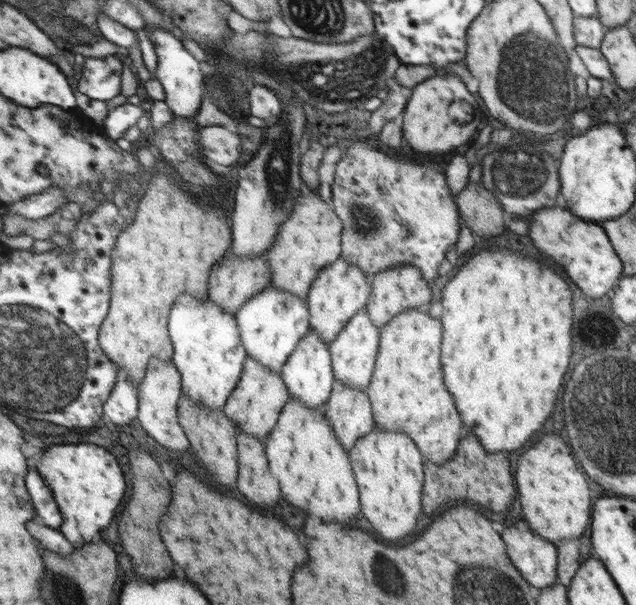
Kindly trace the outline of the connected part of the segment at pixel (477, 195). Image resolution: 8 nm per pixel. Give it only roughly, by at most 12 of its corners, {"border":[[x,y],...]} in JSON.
{"border":[[467,182],[457,197],[462,223],[473,236],[502,233],[497,199]]}

